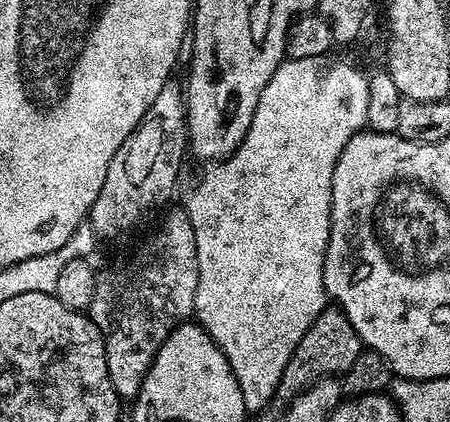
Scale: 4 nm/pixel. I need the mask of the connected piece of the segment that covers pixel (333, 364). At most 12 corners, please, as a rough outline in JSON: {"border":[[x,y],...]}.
{"border":[[328,306],[281,374],[286,406],[318,380],[347,372],[365,351],[353,322]]}

